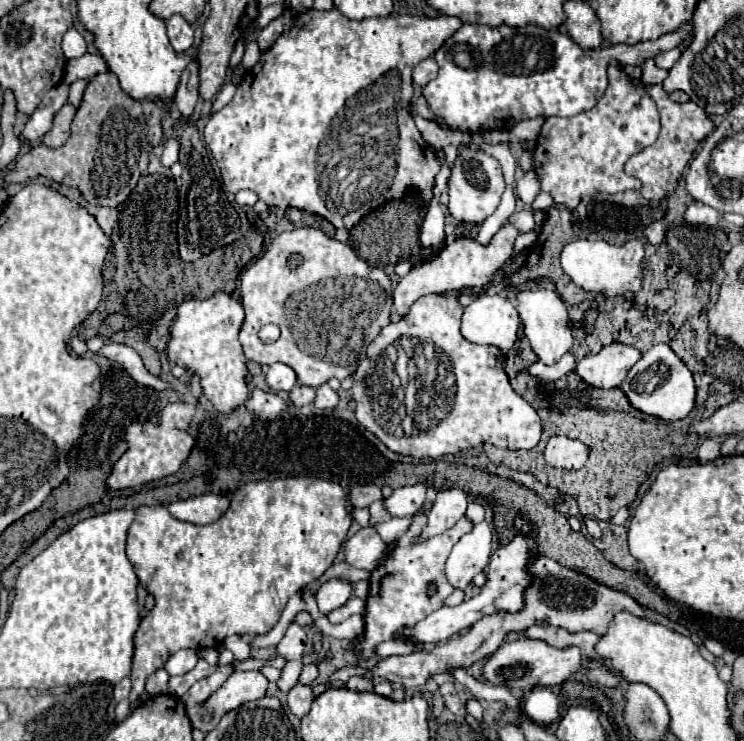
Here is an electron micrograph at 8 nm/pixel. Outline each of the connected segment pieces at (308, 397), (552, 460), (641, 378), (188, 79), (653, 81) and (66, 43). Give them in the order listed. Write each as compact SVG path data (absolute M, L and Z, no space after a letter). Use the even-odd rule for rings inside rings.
M298 383L298 385L290 391L290 401L292 401L294 405L298 405L298 407L312 403L314 397L316 397L316 389L314 389L314 387L308 387L308 385L300 385L300 383Z
M552 437L544 451L546 463L562 469L580 469L586 463L586 455L588 451L584 443L566 437Z
M654 345L650 351L646 351L636 363L634 367L628 371L624 383L620 385L620 389L624 391L624 395L628 397L628 403L652 417L664 419L664 421L678 421L684 419L692 409L694 409L694 397L696 397L696 387L694 387L694 379L692 373L688 371L688 367L676 357L676 353L668 347L668 345ZM646 383L658 383L654 387L654 391L648 393Z
M192 61L186 71L182 73L178 93L176 93L176 107L184 117L190 117L194 113L194 105L198 101L198 63Z
M648 59L644 65L642 65L642 79L648 83L648 85L662 85L662 81L666 79L668 71L664 69L658 69L654 65L654 59Z
M70 29L66 35L64 35L64 41L62 41L62 51L68 59L76 59L76 57L82 57L86 53L86 41L84 37L76 31L76 29Z

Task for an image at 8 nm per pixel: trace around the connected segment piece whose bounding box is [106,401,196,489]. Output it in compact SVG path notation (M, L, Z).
M170 403L162 411L162 421L160 425L152 423L138 423L134 421L126 429L126 441L130 449L118 459L114 465L106 485L110 489L126 489L126 487L138 487L150 481L158 481L162 477L168 477L180 469L180 465L188 459L190 449L194 445L194 437L186 433L186 427L194 415L194 405L190 403Z

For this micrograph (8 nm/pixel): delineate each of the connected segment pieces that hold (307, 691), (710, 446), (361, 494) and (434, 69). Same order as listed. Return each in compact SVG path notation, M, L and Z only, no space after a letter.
M298 683L288 693L288 707L298 719L302 719L310 711L310 705L314 699L316 699L316 695L314 695L312 687Z
M704 439L700 443L700 449L698 449L698 461L700 463L706 463L706 461L712 461L720 455L720 443L714 441L714 439Z
M354 485L350 489L350 503L354 507L370 507L378 499L382 499L382 491L376 485Z
M428 57L428 59L420 61L420 63L414 67L412 79L414 79L418 85L424 87L424 85L426 85L428 81L432 81L436 75L438 75L438 63L436 63L432 57Z

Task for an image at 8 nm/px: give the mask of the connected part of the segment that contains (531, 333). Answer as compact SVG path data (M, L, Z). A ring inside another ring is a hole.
M522 289L516 293L516 309L524 321L524 335L528 337L534 353L546 365L554 365L564 353L572 349L574 337L568 327L566 303L552 289Z

